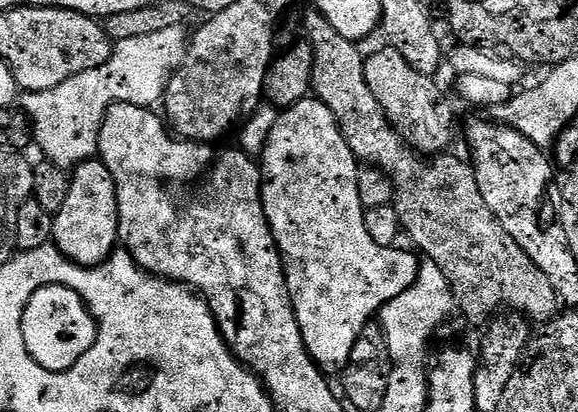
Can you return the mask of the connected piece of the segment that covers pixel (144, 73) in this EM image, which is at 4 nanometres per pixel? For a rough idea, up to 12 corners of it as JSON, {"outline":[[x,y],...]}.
{"outline":[[186,25],[115,44],[20,105],[45,160],[97,158],[108,110],[157,106]]}

